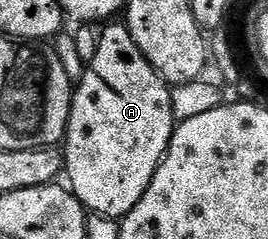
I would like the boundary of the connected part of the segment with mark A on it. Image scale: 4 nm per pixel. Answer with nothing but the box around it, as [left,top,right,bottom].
[63,24,175,220]

